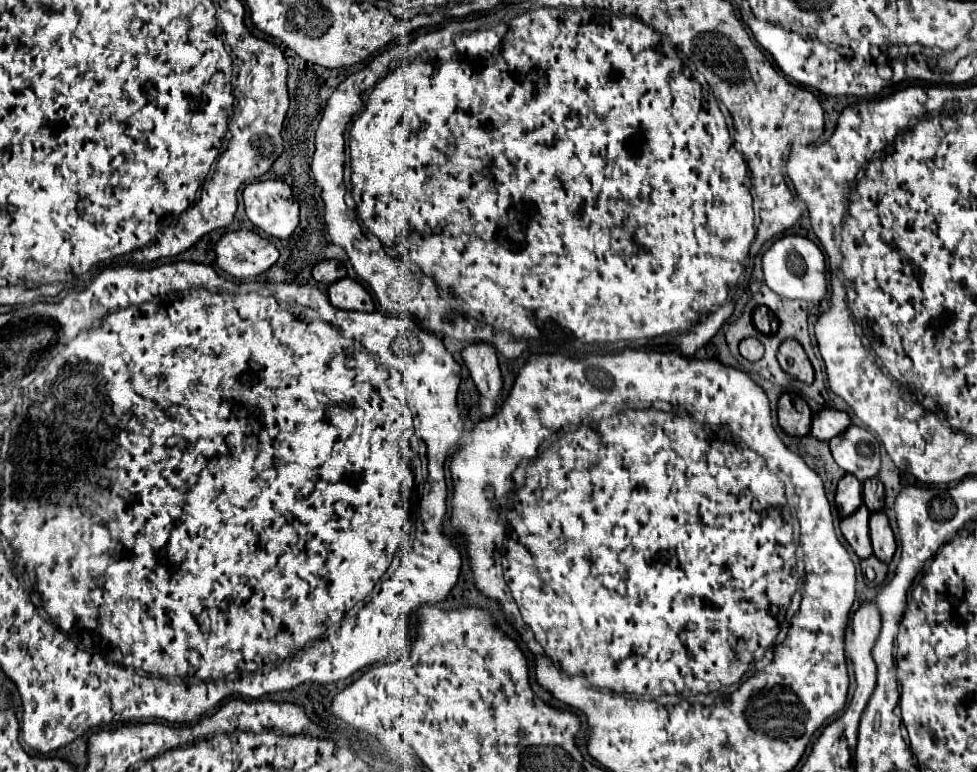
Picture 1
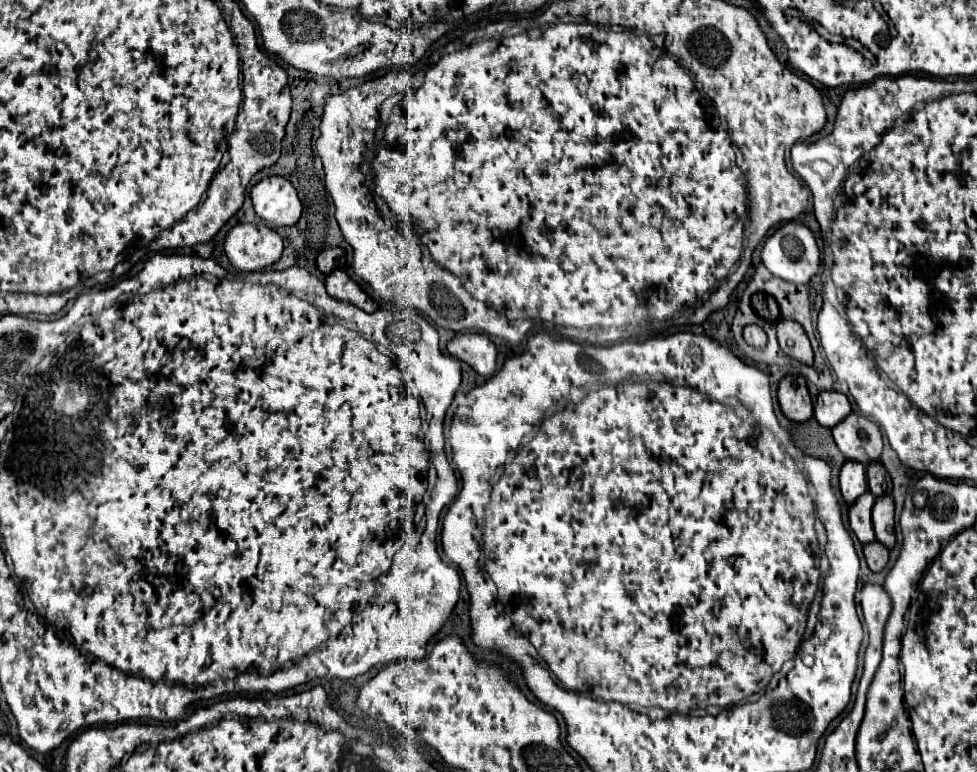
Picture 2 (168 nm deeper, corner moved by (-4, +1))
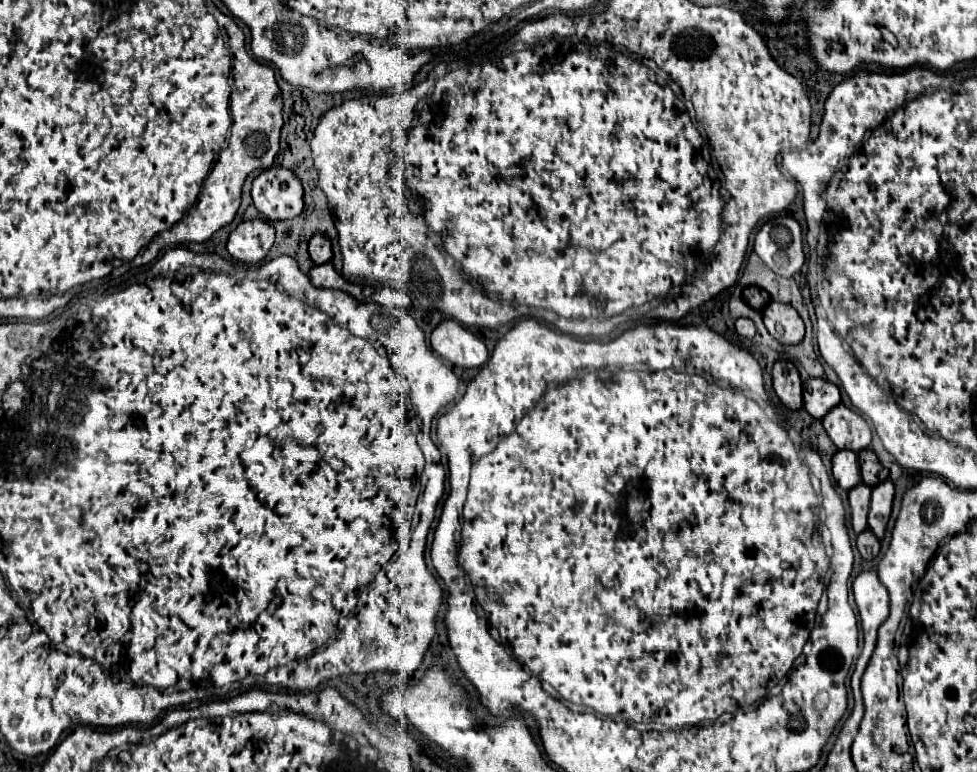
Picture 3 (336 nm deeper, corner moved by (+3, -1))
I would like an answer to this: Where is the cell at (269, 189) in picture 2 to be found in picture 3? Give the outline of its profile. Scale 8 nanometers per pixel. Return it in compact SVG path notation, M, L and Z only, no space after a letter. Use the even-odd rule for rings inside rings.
M271 167L253 179L253 203L269 221L285 221L303 211L303 187L285 167Z

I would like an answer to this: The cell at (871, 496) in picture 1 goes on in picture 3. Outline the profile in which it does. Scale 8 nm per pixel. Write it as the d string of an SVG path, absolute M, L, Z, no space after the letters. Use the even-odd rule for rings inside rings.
M871 449L861 451L857 457L859 457L859 467L861 467L861 477L863 477L863 483L867 487L873 489L873 487L877 487L877 485L887 481L889 471L879 463L877 455Z

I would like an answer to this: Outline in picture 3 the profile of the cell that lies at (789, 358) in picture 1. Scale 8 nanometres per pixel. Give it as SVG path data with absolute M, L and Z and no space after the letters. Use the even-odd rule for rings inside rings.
M769 303L763 311L763 321L767 331L781 345L799 345L805 335L805 325L795 309L783 303Z

